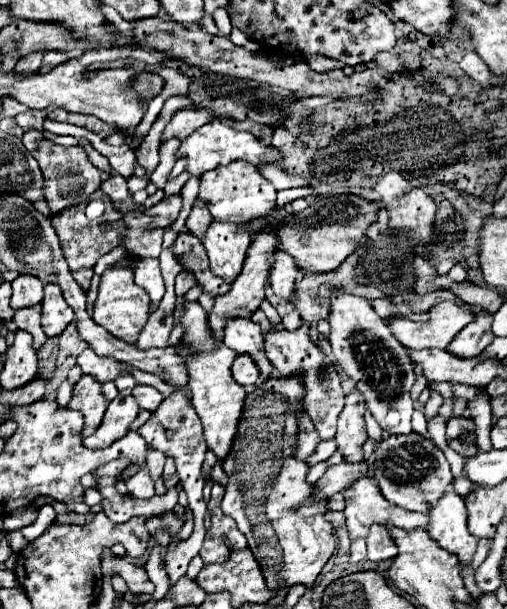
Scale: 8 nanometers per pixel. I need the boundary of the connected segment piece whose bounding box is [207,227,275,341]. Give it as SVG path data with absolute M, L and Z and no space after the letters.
M267 227L253 239L249 251L247 251L247 263L243 265L243 271L239 275L239 279L235 279L235 283L231 285L231 291L223 297L215 299L215 305L211 311L207 311L207 323L209 329L213 331L217 341L223 341L223 329L225 329L225 321L227 319L235 319L235 317L243 317L249 319L261 305L261 301L265 299L265 285L267 285L267 269L271 269L271 255L275 255L275 235L271 235L271 231L267 231Z

